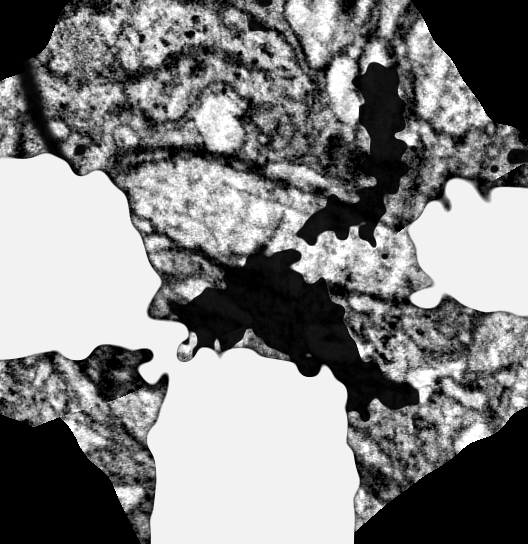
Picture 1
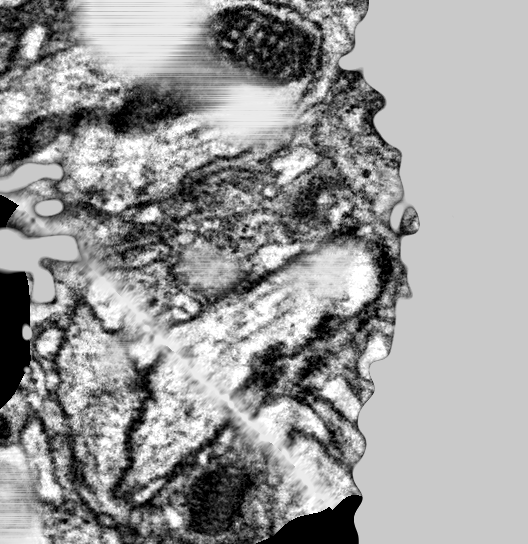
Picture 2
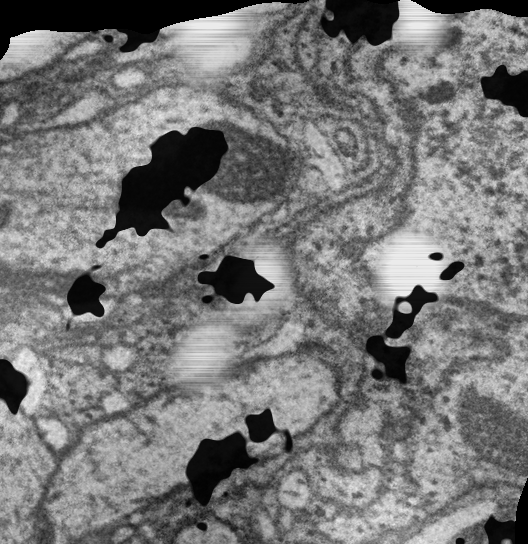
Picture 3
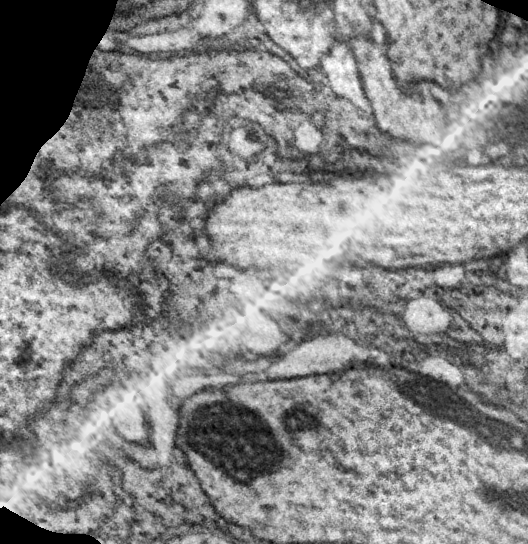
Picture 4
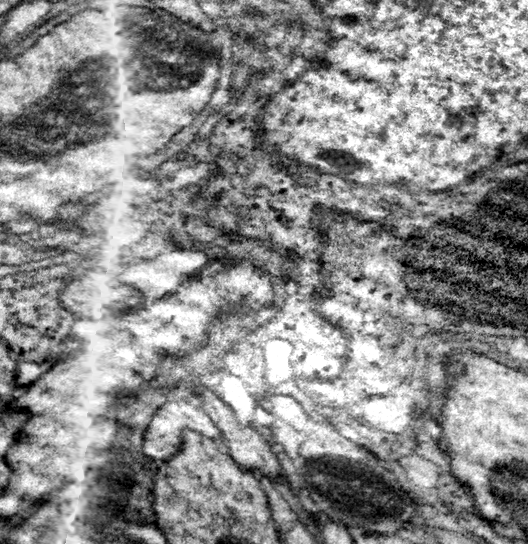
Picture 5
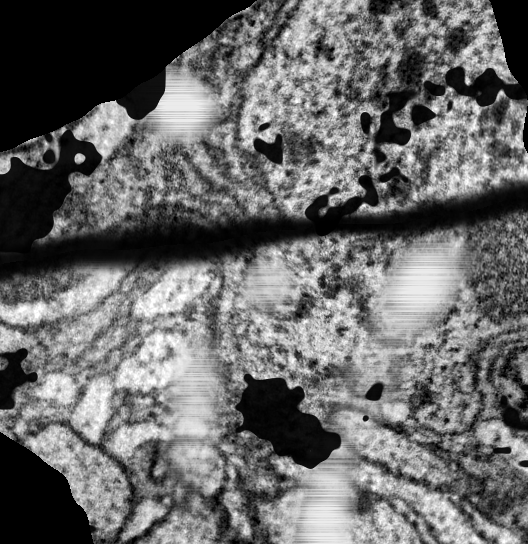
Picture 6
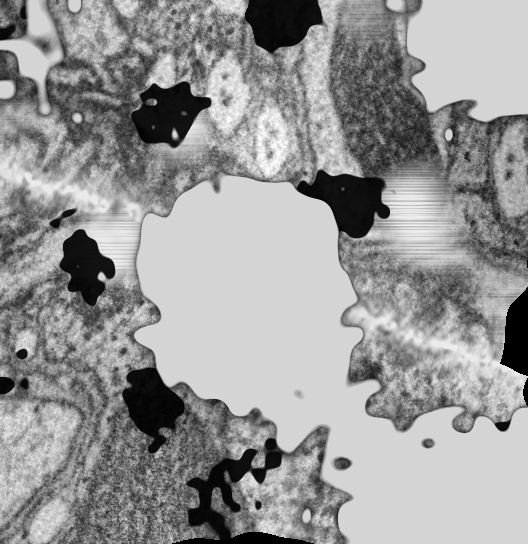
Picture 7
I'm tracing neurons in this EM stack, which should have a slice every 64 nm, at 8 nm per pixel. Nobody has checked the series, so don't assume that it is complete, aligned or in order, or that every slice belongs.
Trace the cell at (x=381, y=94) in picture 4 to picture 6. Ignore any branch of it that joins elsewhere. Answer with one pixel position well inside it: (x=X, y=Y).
(x=278, y=520)

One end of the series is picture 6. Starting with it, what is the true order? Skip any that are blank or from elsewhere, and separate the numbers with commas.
6, 7, 5, 2, 3, 4, 1

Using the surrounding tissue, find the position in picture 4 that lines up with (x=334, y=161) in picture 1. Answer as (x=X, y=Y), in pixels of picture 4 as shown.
(x=362, y=140)

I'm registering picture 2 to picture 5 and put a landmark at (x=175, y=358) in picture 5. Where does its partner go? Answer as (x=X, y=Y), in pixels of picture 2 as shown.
(x=274, y=350)

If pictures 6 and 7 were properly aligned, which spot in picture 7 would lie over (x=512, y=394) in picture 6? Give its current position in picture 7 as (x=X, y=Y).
(x=52, y=378)

